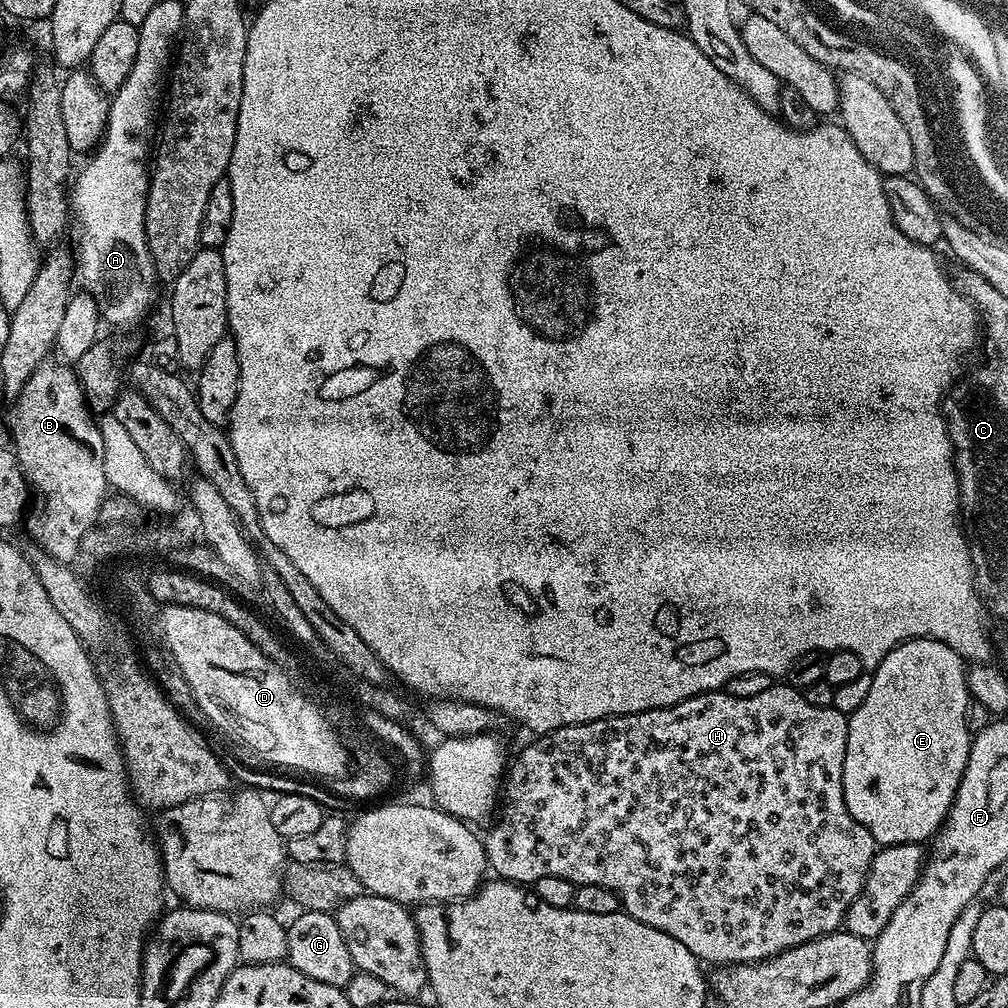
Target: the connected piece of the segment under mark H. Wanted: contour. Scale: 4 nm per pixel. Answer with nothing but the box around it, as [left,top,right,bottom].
[483,682,878,966]

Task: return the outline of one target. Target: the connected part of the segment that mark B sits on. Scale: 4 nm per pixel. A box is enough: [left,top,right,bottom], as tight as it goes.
[10,362,110,560]

